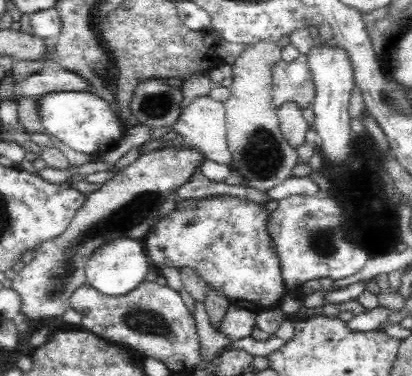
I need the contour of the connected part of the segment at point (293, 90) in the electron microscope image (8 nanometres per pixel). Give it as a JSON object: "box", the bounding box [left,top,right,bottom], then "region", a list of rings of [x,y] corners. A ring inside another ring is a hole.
{"box":[272,55,315,110],"region":[[[299,55],[296,60],[280,60],[272,65],[272,103],[277,108],[286,101],[296,101],[302,110],[312,103],[315,97],[313,75],[306,56]]]}

